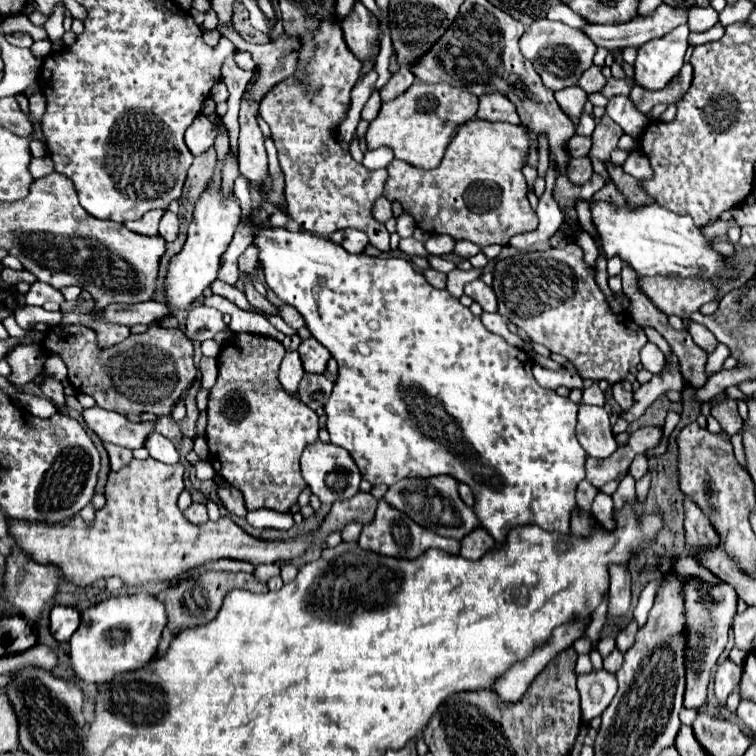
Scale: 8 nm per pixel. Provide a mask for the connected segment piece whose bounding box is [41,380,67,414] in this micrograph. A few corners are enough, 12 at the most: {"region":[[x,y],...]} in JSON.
{"region":[[45,380],[41,392],[57,406],[57,412],[67,414],[63,384]]}

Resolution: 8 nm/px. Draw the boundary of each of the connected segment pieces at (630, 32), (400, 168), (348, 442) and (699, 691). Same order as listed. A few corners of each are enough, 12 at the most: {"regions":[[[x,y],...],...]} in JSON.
{"regions":[[[659,4],[625,24],[583,26],[609,52],[643,46],[687,22],[687,10]],[[473,118],[383,196],[427,234],[507,246],[539,220],[525,128]],[[259,230],[363,480],[569,534],[569,398],[399,256]],[[683,588],[685,708],[705,704],[711,668],[727,644],[737,594]]]}

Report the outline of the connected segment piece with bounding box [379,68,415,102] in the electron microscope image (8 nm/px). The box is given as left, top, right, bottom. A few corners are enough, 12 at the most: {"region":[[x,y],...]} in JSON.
{"region":[[409,68],[399,70],[379,90],[383,102],[401,96],[413,82]]}

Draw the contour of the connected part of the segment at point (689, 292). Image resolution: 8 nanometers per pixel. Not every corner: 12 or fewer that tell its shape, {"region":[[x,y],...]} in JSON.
{"region":[[639,278],[639,290],[667,316],[689,318],[717,290],[709,280]]}

